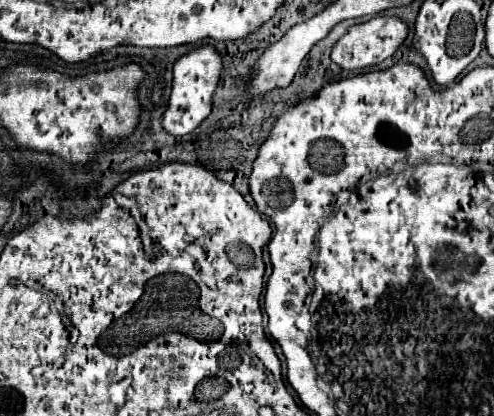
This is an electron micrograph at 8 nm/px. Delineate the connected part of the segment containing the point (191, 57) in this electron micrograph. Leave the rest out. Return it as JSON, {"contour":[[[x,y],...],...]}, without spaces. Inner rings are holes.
{"contour":[[[208,45],[194,49],[176,61],[172,95],[168,101],[168,109],[162,115],[162,127],[168,135],[174,135],[174,137],[188,135],[210,115],[210,101],[212,101],[212,93],[218,87],[220,71],[222,71],[222,57],[218,51],[214,51]]]}

